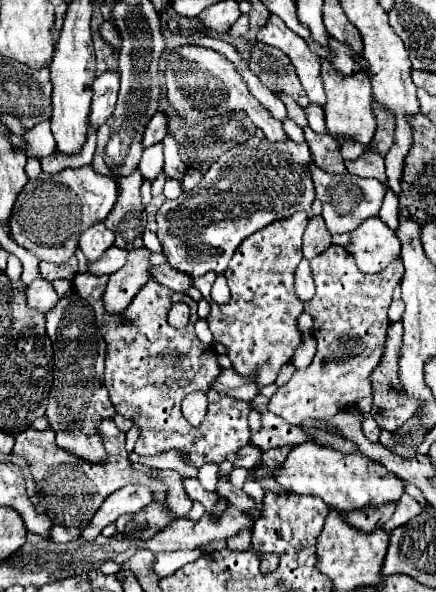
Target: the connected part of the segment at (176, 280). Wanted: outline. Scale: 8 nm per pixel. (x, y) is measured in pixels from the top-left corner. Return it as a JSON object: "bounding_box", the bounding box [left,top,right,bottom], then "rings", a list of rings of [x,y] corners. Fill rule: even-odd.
{"bounding_box":[148,262,192,292],"rings":[[[166,262],[160,266],[150,266],[148,272],[156,282],[160,282],[162,286],[168,286],[174,292],[182,292],[182,290],[190,288],[190,282],[192,282],[192,278],[188,274],[182,274],[174,268],[170,268]]]}

